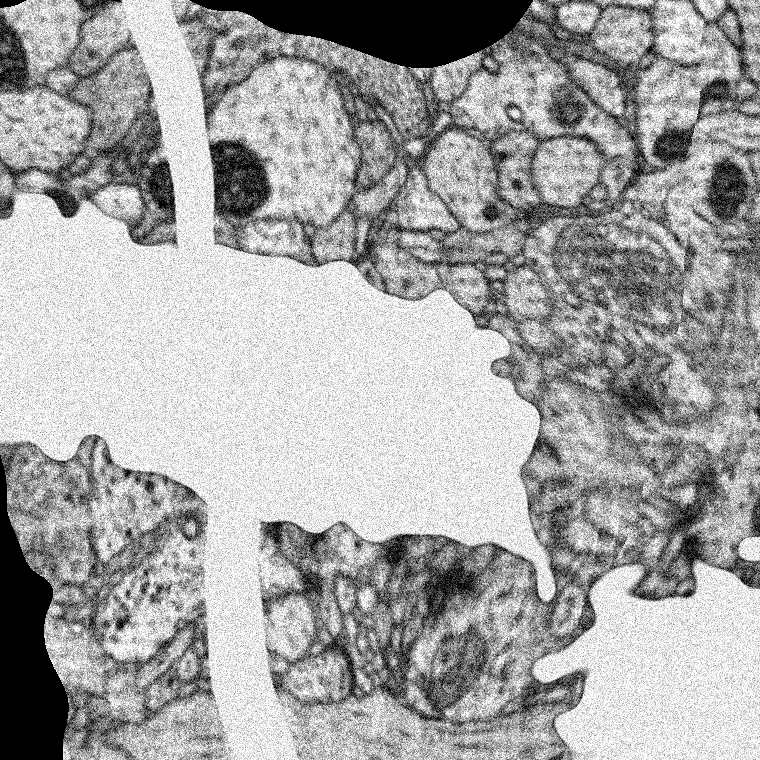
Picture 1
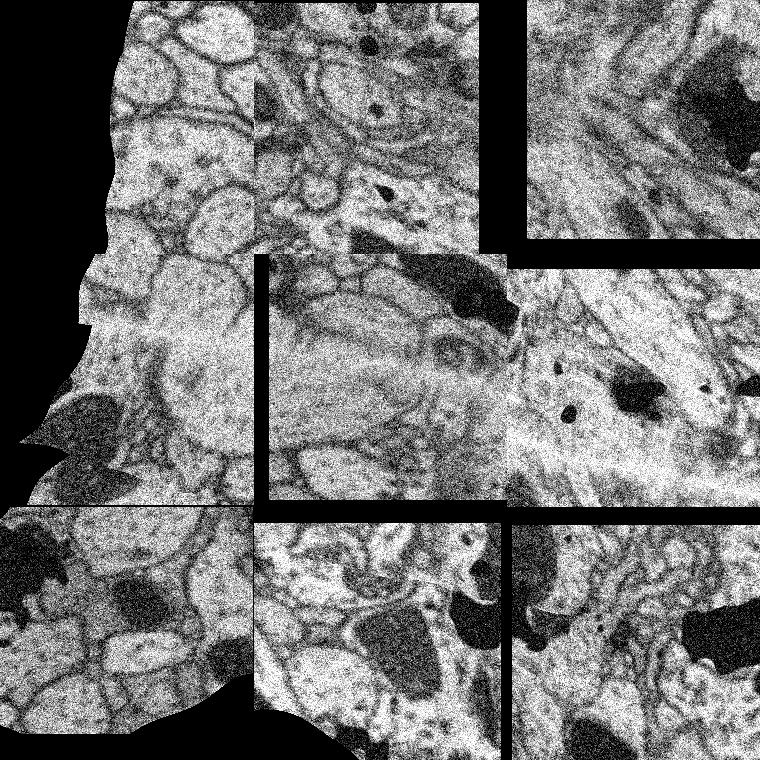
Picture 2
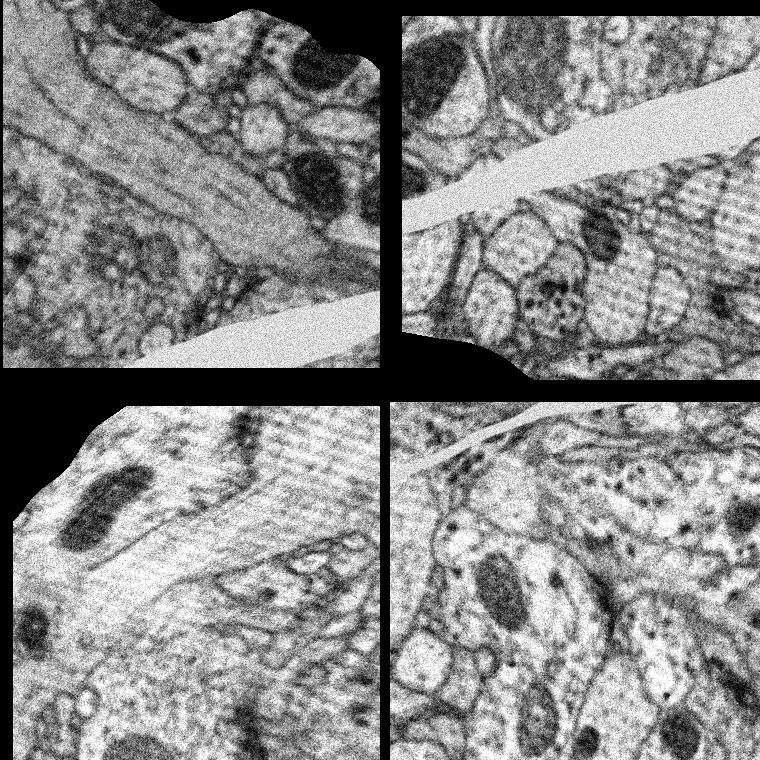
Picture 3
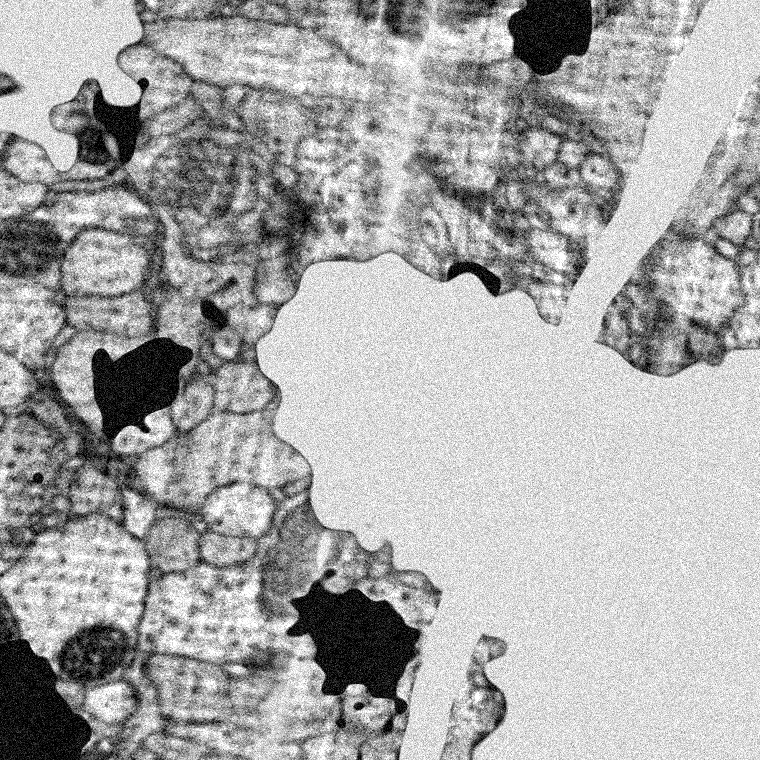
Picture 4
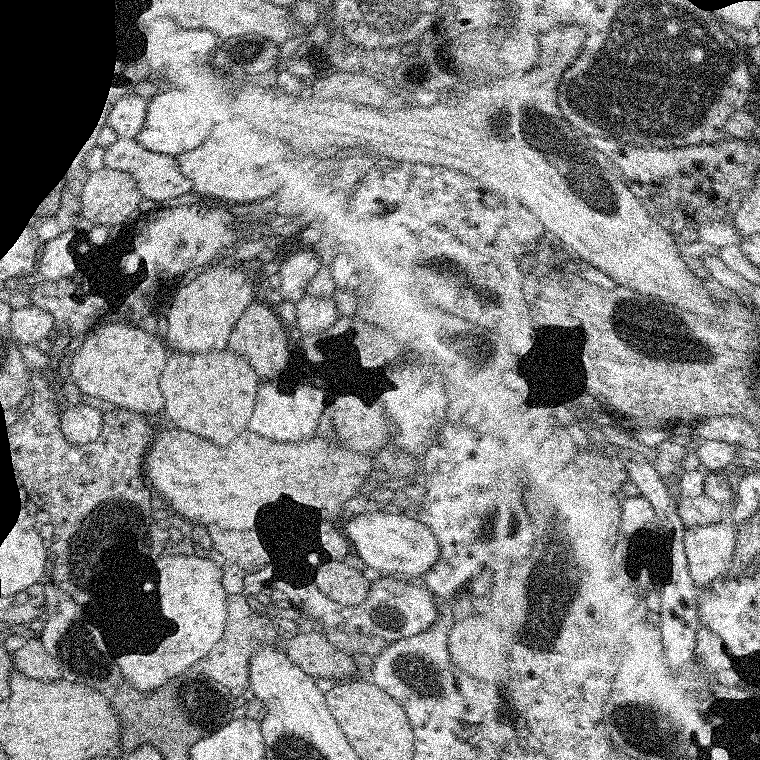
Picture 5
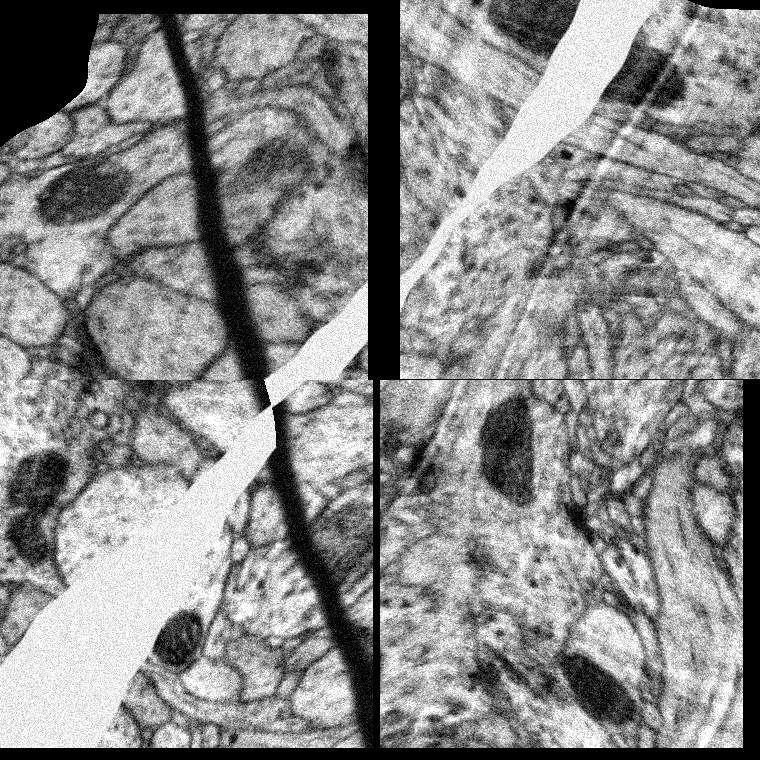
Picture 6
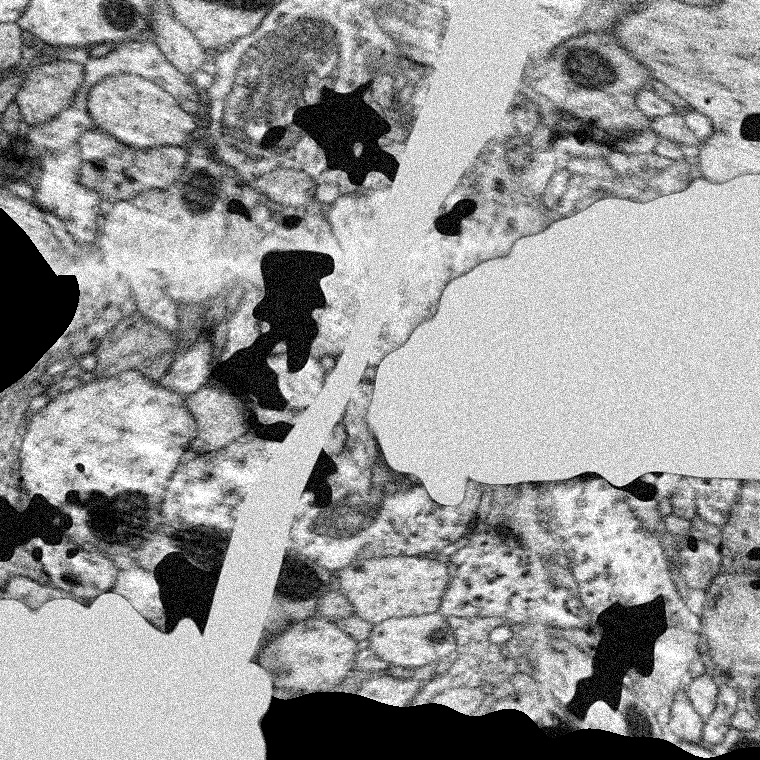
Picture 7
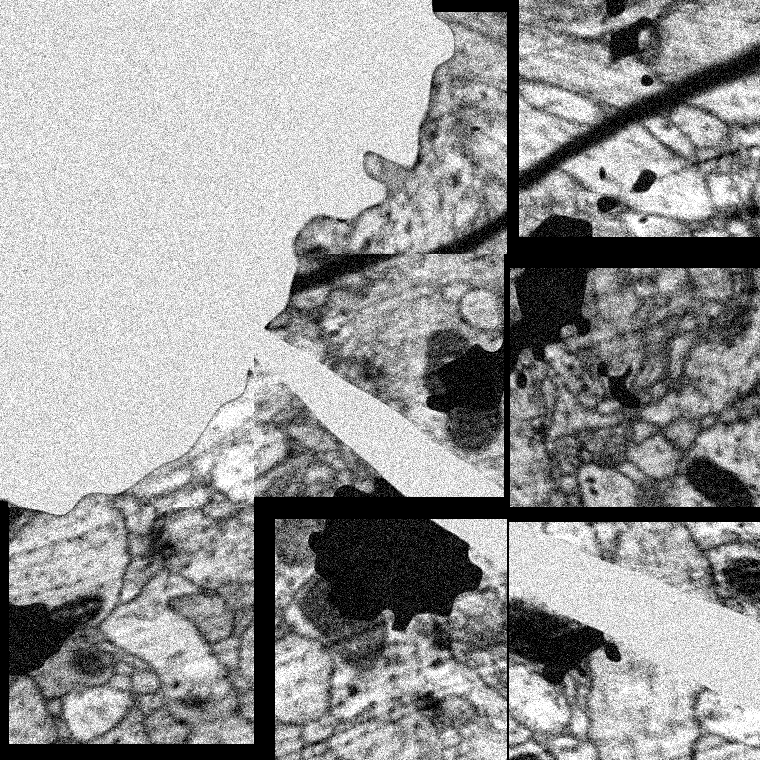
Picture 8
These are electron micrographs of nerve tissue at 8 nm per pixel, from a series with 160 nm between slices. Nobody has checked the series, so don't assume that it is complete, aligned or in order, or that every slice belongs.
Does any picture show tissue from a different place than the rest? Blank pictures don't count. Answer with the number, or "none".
none

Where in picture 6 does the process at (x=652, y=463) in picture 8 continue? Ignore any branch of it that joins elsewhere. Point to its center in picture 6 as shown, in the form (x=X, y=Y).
(x=716, y=514)

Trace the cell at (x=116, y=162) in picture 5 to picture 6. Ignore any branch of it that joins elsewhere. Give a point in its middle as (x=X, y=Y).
(x=91, y=139)

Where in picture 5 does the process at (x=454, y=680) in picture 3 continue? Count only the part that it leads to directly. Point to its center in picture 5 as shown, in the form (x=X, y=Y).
(x=343, y=583)

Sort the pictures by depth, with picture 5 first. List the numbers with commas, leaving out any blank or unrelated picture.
5, 2, 8, 6, 4, 1, 7, 3

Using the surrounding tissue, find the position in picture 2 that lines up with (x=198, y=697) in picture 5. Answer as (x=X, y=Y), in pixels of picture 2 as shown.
(x=143, y=603)

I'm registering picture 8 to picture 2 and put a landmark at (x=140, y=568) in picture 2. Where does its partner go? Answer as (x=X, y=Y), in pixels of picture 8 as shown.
(x=80, y=629)

